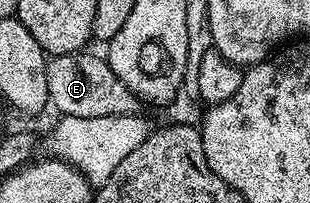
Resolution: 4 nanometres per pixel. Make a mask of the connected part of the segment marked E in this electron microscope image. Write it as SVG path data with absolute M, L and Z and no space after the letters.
M84 49L48 58L50 106L56 107L60 116L69 117L117 117L140 114L141 100L117 77L117 73L113 73L102 54L90 55L89 52L90 50Z

